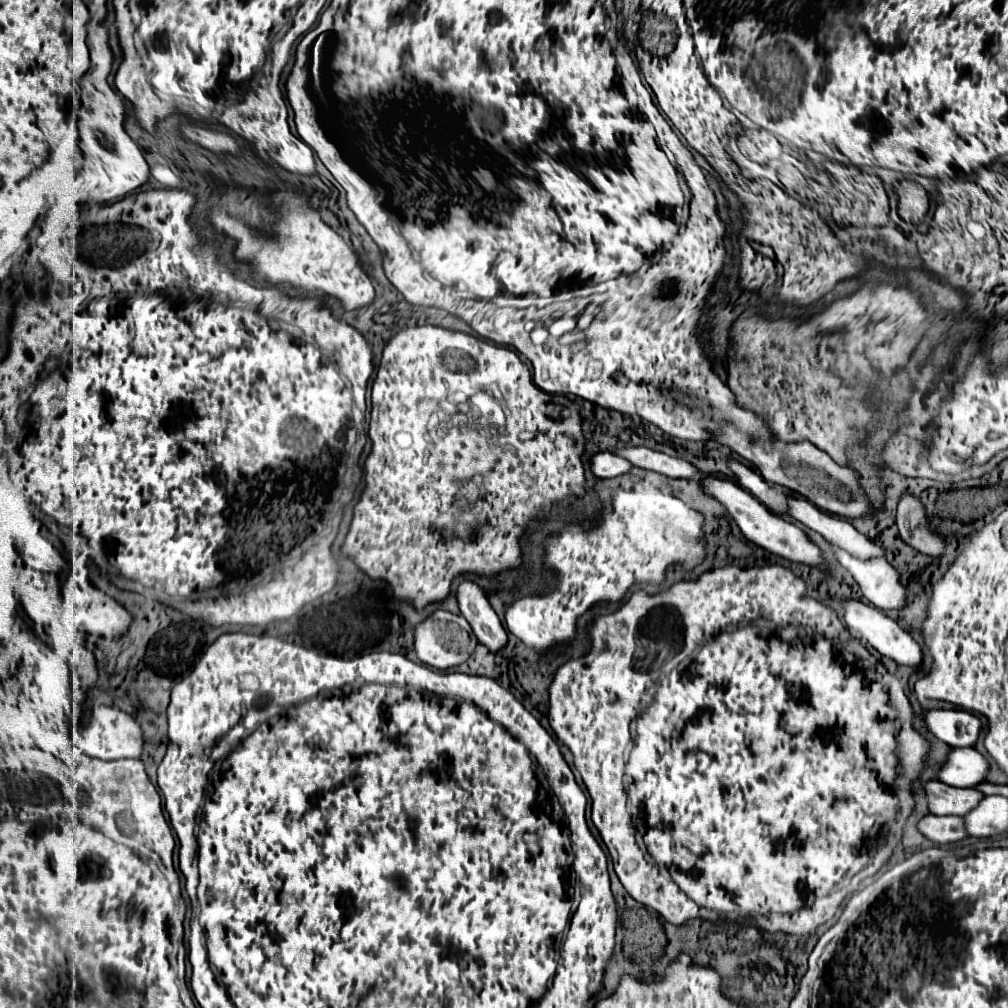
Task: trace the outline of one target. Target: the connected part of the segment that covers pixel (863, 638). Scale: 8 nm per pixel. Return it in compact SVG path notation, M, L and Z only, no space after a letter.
M844 600L844 620L846 620L846 626L850 628L850 632L866 646L872 646L874 650L878 650L882 656L888 656L892 660L896 660L898 664L906 664L906 666L918 666L922 664L922 650L920 650L920 644L904 630L898 626L896 620L888 618L882 610L874 608L874 606L868 606L864 602L858 602L858 600Z

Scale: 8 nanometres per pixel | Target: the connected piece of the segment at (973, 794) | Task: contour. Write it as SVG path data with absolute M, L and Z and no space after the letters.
M938 780L928 782L924 788L930 800L930 812L938 816L964 816L984 798L984 794L974 788L954 788Z

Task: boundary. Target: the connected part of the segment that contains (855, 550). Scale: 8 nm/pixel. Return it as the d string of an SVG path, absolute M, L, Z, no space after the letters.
M790 496L788 514L794 520L806 524L808 528L820 532L830 544L846 550L848 554L852 554L860 560L884 558L886 556L884 548L880 548L874 540L860 534L848 520L844 520L840 516L834 516L830 512L824 512L808 500L800 500L800 498Z

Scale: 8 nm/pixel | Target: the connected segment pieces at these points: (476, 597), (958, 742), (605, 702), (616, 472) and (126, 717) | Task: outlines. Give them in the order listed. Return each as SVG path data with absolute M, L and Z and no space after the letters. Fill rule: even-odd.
M470 580L462 582L458 588L458 604L480 644L490 648L490 652L498 652L506 646L508 634L482 588Z
M928 710L926 724L952 748L972 748L982 730L980 718L966 710Z
M724 564L724 566L716 566L708 574L700 574L698 580L676 582L670 588L660 590L658 594L648 594L646 590L638 588L632 592L632 596L626 602L622 602L622 606L616 612L608 616L598 616L594 624L588 626L588 636L590 636L590 650L584 656L566 660L556 670L548 686L548 694L550 694L548 720L558 740L566 744L574 754L574 766L580 772L592 798L592 822L598 828L612 856L616 876L620 878L622 886L636 902L656 910L670 924L684 924L690 918L714 922L719 917L717 912L738 912L744 916L755 916L750 924L770 933L782 931L786 934L810 934L820 924L828 922L840 908L842 898L838 898L838 894L832 894L832 890L854 892L864 878L874 876L890 860L896 844L902 840L904 820L906 816L910 816L914 806L912 784L923 773L931 746L914 729L912 710L910 710L910 722L904 722L900 714L894 714L892 706L888 704L888 692L882 686L880 674L876 670L878 660L842 626L840 618L832 608L806 596L806 582L800 576L796 576L788 566L766 564L754 568L740 568L736 564ZM760 616L768 616L768 620L774 620L774 626L760 626L756 622ZM672 666L676 668L674 672L680 672L680 676L676 678L672 676L670 672ZM632 720L636 720L634 748L628 754L628 760L624 760L624 750L626 744L630 742Z
M600 452L592 458L592 472L598 478L616 478L632 470L632 462L610 452Z
M96 706L92 710L92 724L88 728L74 728L72 730L72 742L88 756L100 758L100 760L120 760L120 758L140 758L144 738L142 728L130 714L122 712L120 708L112 706Z

